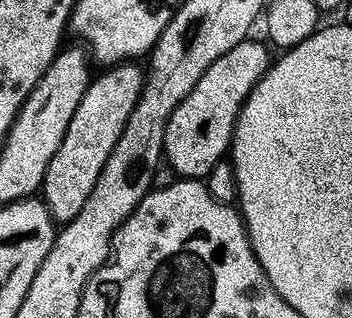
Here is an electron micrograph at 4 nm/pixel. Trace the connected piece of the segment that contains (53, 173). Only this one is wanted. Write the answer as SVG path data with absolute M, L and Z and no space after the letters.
M128 60L102 72L104 74L96 73L92 77L85 96L81 96L81 104L77 104L77 112L73 112L73 120L69 120L69 128L43 177L41 201L59 224L73 221L77 212L85 208L121 132L127 127L137 100L143 95L145 70L142 65L139 67Z

